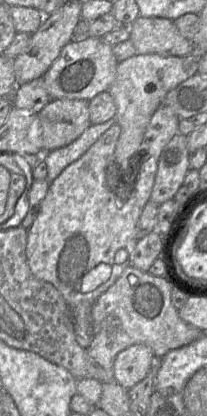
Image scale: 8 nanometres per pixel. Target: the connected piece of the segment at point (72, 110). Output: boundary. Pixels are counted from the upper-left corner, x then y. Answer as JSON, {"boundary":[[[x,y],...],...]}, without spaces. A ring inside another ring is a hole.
{"boundary":[[[51,99],[37,113],[44,152],[70,144],[91,125],[88,103],[85,99]]]}

